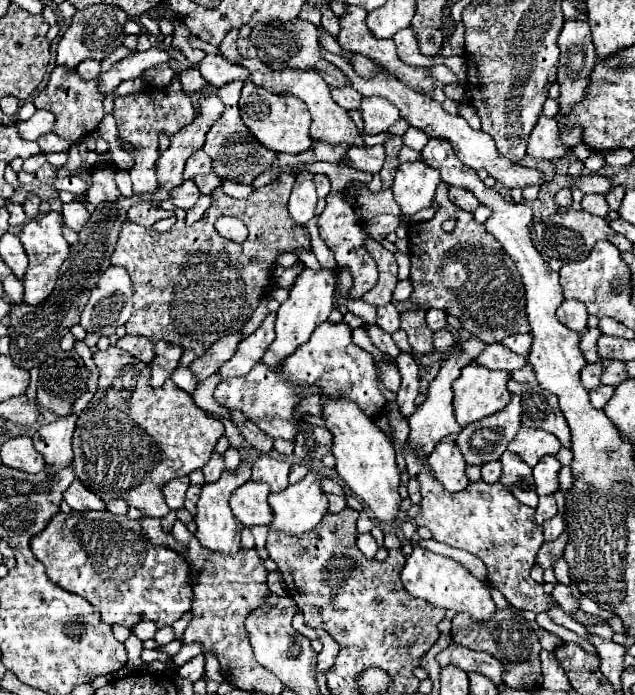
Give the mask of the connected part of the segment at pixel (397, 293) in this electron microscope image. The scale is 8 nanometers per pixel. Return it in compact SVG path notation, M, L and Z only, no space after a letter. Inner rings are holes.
M409 279L398 280L393 293L393 301L402 302L407 300L410 297L412 291L413 288Z

